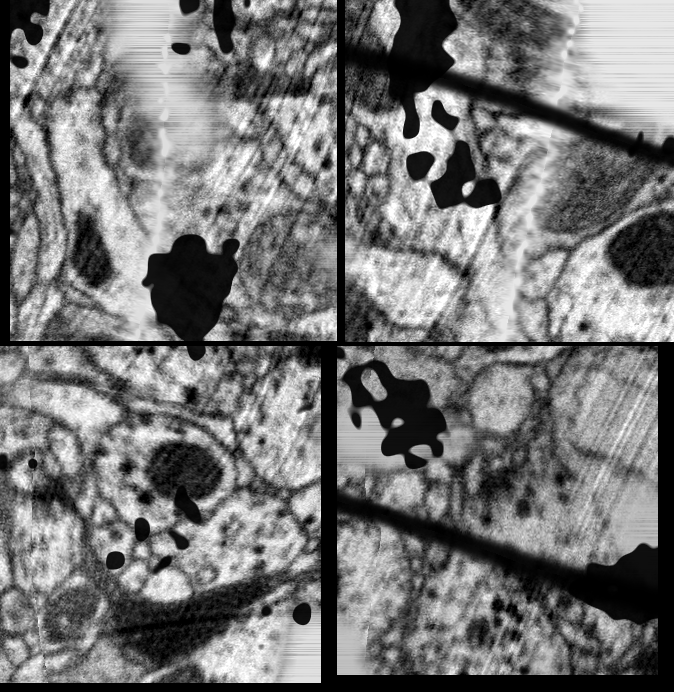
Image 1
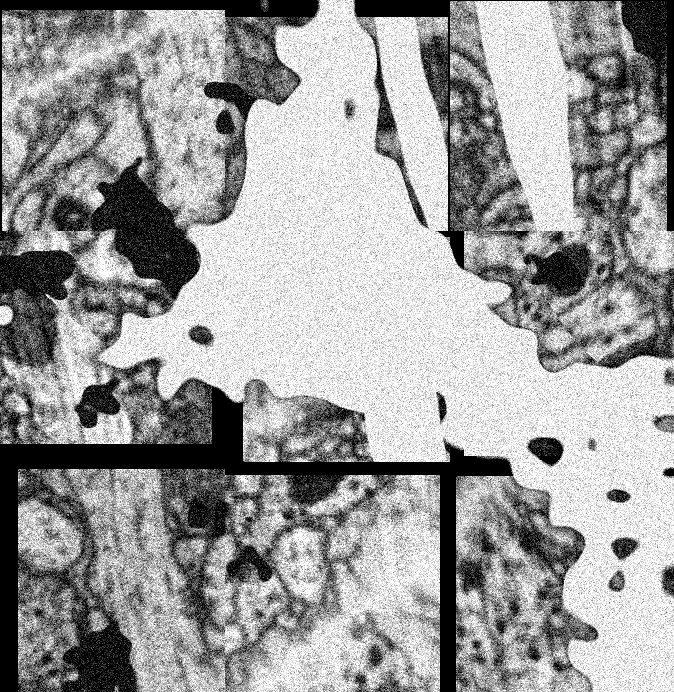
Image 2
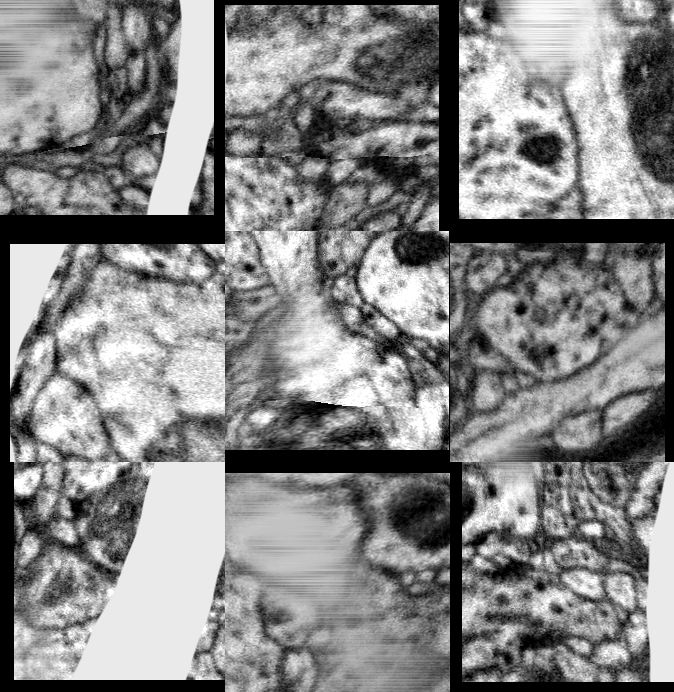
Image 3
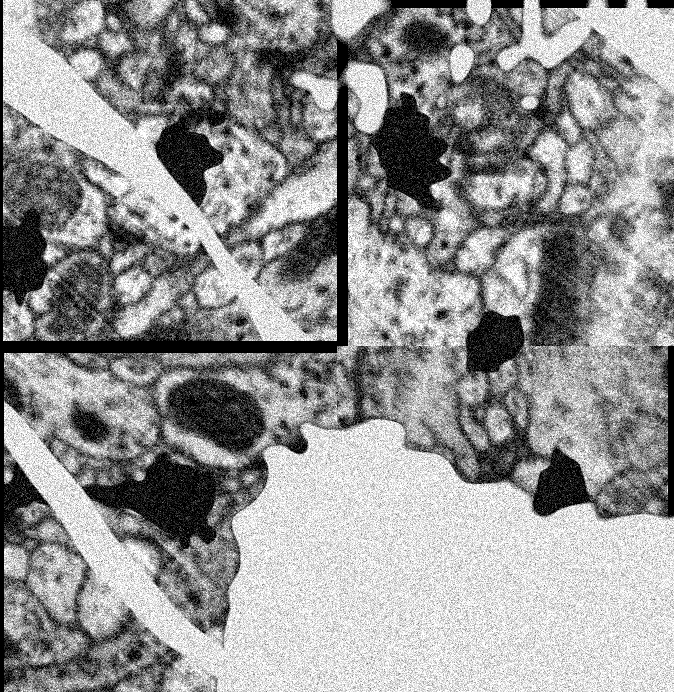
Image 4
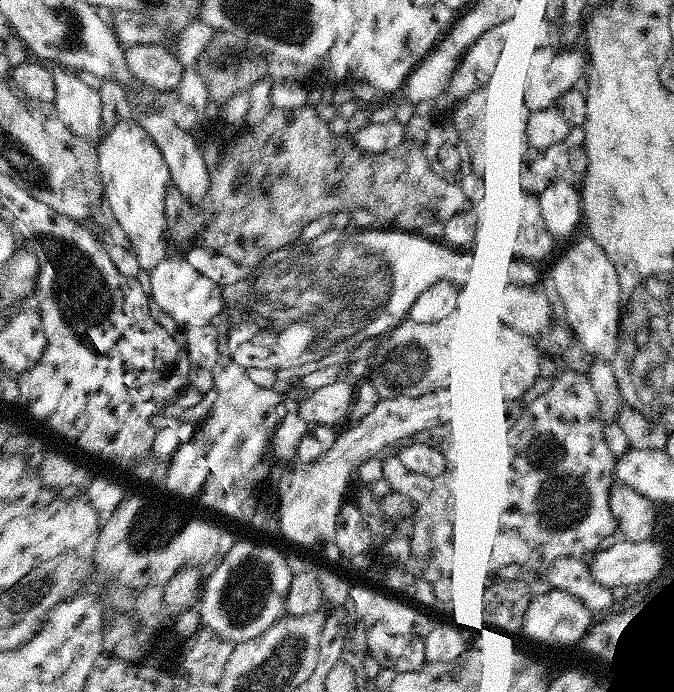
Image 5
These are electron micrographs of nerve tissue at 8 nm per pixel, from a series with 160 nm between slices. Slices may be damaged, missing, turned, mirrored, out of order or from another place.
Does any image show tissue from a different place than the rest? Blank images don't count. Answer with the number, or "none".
none

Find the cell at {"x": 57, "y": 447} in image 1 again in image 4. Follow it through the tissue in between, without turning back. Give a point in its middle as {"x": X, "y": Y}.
{"x": 130, "y": 286}

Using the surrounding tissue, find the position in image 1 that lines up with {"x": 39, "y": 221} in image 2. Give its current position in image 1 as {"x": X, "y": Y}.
{"x": 23, "y": 324}

